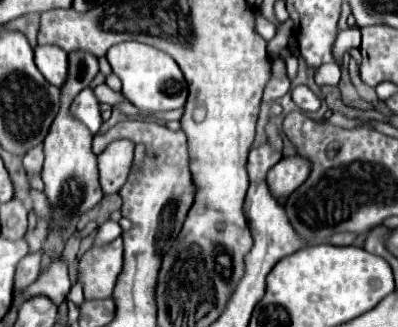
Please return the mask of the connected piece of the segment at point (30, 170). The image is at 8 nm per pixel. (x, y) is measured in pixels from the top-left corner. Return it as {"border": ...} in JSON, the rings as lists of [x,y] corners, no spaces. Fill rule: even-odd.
{"border":[[[38,145],[38,147],[34,147],[34,151],[26,153],[26,157],[22,159],[22,165],[26,169],[28,179],[32,179],[32,175],[40,175],[42,173],[42,161],[44,161],[42,145]]]}

